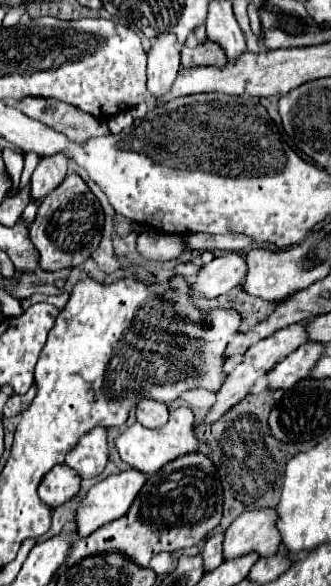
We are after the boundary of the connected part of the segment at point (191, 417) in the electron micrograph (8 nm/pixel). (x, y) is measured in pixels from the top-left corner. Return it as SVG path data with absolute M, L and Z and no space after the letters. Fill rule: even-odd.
M177 408L175 412L171 412L169 422L163 428L155 430L135 422L115 440L115 444L123 462L131 464L133 468L145 474L155 474L157 470L161 470L161 466L173 462L175 458L199 450L199 438L195 438L195 414L191 408Z

